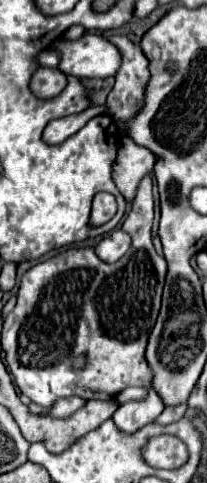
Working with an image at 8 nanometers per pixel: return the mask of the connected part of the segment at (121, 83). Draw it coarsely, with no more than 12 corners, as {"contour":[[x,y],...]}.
{"contour":[[106,36],[122,64],[106,108],[130,120],[144,100],[150,78],[140,46],[126,36]]}

